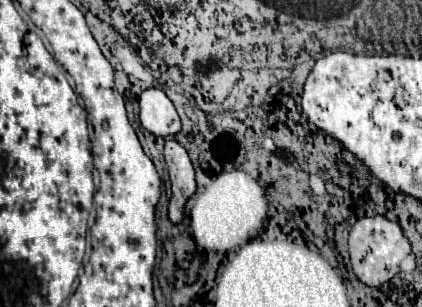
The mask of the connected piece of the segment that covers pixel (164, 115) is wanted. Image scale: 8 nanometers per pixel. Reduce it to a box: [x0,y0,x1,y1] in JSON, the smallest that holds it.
[140,89,182,139]

